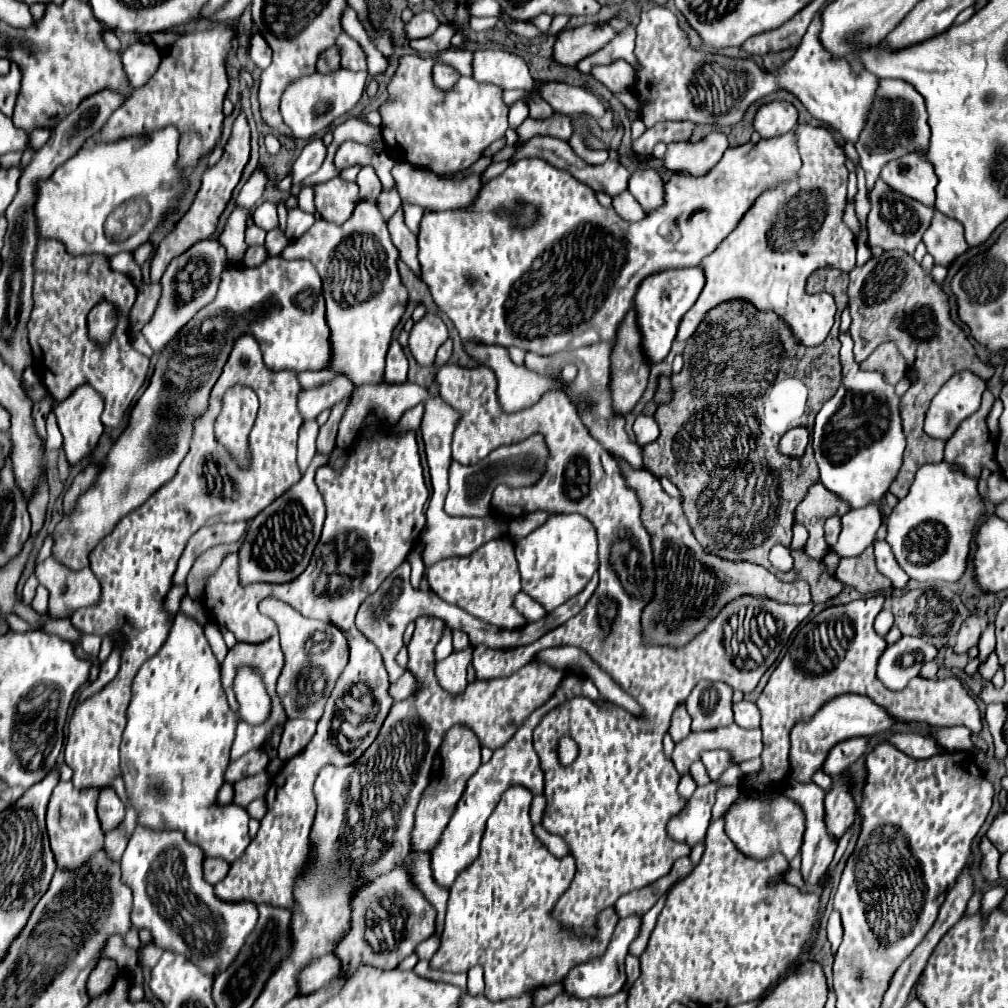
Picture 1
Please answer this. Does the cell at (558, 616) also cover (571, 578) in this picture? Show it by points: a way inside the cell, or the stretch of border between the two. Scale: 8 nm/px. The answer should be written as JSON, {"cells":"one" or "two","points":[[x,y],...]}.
{"cells":"two","points":[[547,613],[551,613],[560,605],[566,603],[566,601],[569,601],[574,595],[577,595],[592,580],[592,577],[598,574]]}

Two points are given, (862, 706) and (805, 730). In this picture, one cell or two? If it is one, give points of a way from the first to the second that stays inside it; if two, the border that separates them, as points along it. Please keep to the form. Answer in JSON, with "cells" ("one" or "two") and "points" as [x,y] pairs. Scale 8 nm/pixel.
{"cells":"one","points":[[828,715]]}

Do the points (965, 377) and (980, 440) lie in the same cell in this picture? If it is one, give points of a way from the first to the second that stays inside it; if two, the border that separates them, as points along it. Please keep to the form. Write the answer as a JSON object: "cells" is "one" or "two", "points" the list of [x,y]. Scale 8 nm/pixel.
{"cells":"two","points":[[947,440],[952,437],[955,430],[961,425],[961,422],[966,420],[966,417],[969,417],[979,409],[983,392],[987,389]]}

